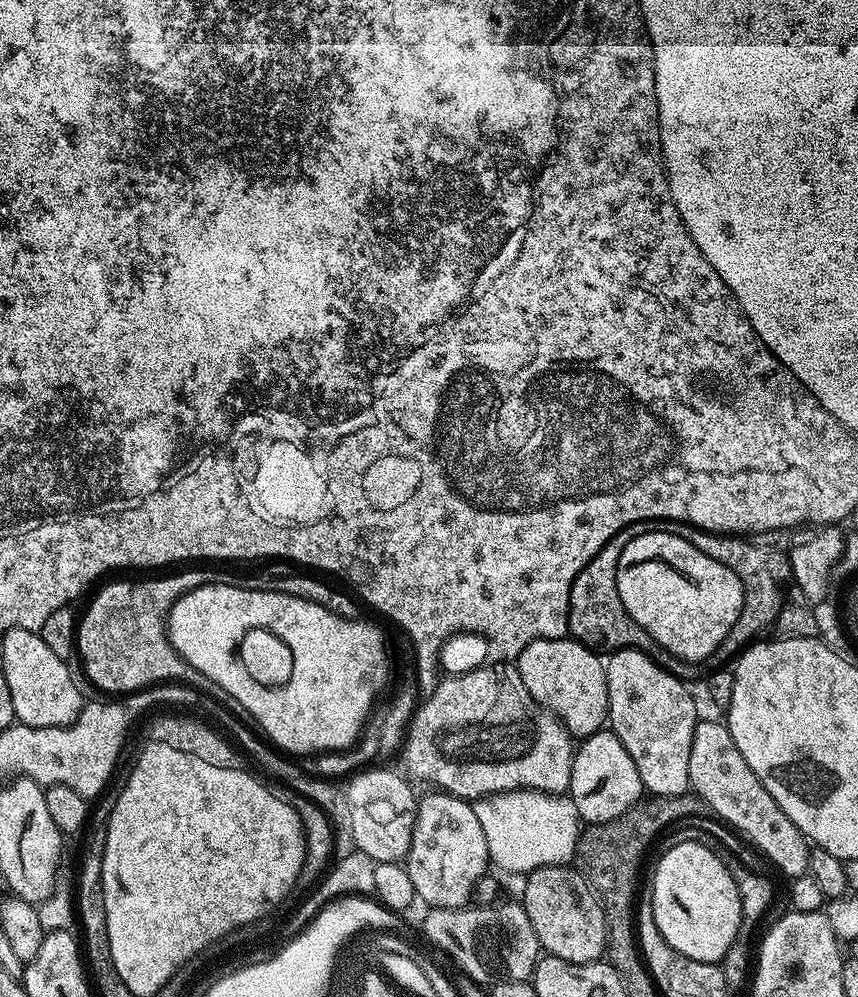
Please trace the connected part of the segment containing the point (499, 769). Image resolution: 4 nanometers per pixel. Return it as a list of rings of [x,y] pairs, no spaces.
[[[492,662],[468,673],[449,675],[416,705],[412,721],[408,723],[404,747],[398,752],[398,760],[404,763],[403,771],[413,781],[425,780],[432,784],[428,786],[435,786],[469,802],[499,792],[518,792],[521,788],[549,794],[567,793],[574,755],[573,737],[556,713],[534,702],[530,690],[522,686],[515,663],[500,663],[504,664]]]

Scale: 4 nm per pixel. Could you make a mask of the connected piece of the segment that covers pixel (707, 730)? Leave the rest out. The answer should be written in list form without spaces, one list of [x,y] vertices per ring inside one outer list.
[[[696,721],[690,746],[688,786],[710,806],[713,817],[721,816],[730,827],[737,828],[782,875],[795,878],[807,873],[810,841],[782,814],[782,806],[770,798],[766,786],[758,782],[758,774],[746,766],[746,758],[742,758],[738,746],[734,746],[727,723]]]

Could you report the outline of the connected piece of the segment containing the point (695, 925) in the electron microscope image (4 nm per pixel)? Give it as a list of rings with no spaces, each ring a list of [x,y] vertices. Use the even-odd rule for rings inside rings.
[[[696,841],[683,842],[683,844],[674,846],[672,849],[661,851],[659,855],[660,861],[656,864],[656,873],[652,876],[650,899],[654,910],[654,922],[658,922],[658,930],[662,934],[662,938],[666,938],[666,942],[670,942],[670,946],[674,950],[678,950],[678,954],[686,954],[686,958],[694,958],[694,962],[709,960],[711,964],[720,964],[726,952],[730,950],[731,944],[735,941],[739,932],[739,924],[742,922],[742,900],[739,898],[738,886],[735,884],[730,870],[722,864],[721,859],[718,858],[714,850],[707,849],[706,846],[700,845]]]

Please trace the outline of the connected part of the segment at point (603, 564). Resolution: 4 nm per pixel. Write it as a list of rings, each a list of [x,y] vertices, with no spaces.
[[[648,519],[640,522],[640,528],[634,523],[623,527],[613,538],[607,540],[602,550],[598,552],[582,568],[574,582],[571,584],[570,606],[568,607],[569,635],[588,647],[605,652],[612,652],[618,648],[639,648],[644,644],[647,651],[651,651],[655,644],[646,630],[634,622],[626,608],[622,605],[621,595],[617,588],[617,566],[622,550],[626,544],[642,534],[654,533],[654,526],[648,524]]]

